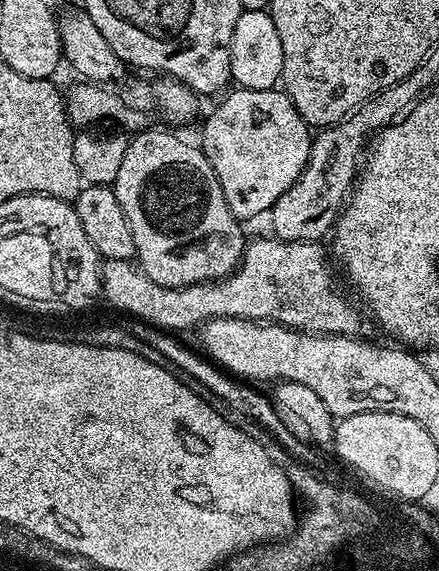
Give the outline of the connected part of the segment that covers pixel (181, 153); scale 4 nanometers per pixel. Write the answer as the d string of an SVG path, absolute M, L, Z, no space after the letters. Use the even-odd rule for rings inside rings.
M148 128L136 137L133 135L122 157L118 178L110 185L118 198L118 206L122 206L122 214L126 214L126 222L130 222L130 234L134 234L136 247L135 259L141 270L158 282L158 286L185 288L191 284L223 280L240 265L244 256L245 225L236 219L230 206L226 206L226 194L222 194L218 174L214 174L214 166L210 166L203 148L192 144L164 128Z

